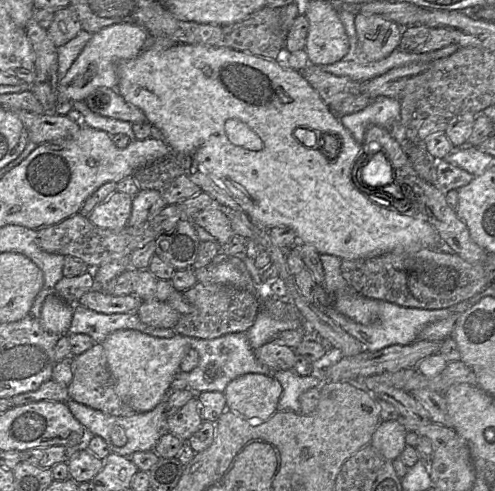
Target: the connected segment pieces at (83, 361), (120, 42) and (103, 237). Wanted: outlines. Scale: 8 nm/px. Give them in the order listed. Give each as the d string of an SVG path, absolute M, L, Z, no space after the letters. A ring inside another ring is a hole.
M94 343L94 345L84 353L74 356L72 369L73 379L67 386L69 400L112 416L129 417L137 413L125 404L115 392L102 343Z
M129 23L114 24L92 34L92 38L73 62L66 75L58 82L58 101L84 101L98 88L116 89L119 62L137 57L148 44L145 28Z
M179 204L166 205L155 216L138 226L125 226L119 230L103 229L91 223L88 217L73 215L57 224L37 229L35 243L43 251L63 256L72 256L82 260L89 268L111 262L123 256L129 256L134 250L171 230L180 220L182 212Z

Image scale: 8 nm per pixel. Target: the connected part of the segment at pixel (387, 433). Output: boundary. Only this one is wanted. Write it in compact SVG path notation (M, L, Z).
M399 420L381 421L370 444L386 459L394 461L406 446L407 429Z

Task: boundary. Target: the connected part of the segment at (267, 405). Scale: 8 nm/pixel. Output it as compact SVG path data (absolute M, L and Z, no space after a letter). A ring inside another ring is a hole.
M248 373L232 380L224 395L227 409L249 421L265 421L278 411L282 386L271 375Z

